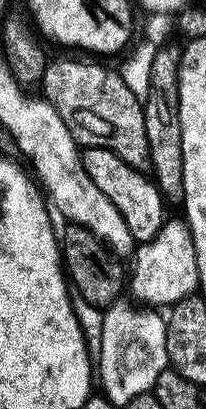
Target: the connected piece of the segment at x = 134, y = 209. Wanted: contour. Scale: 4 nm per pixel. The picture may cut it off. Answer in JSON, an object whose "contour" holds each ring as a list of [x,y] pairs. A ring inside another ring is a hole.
{"contour":[[[82,148],[79,153],[81,166],[87,171],[91,183],[115,203],[115,211],[123,215],[123,223],[127,223],[127,231],[134,242],[144,243],[152,241],[157,232],[167,220],[167,205],[161,196],[160,190],[152,180],[145,178],[146,174],[139,169],[132,169],[119,155],[106,149]]]}

